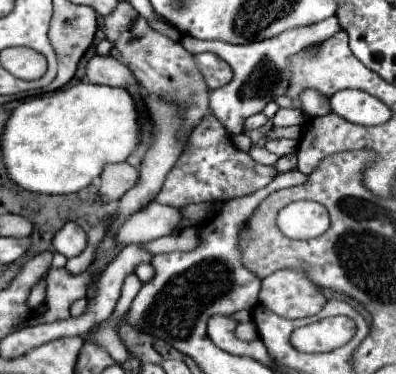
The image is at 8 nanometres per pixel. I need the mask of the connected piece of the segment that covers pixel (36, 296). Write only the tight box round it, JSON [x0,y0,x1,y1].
[27,281,46,309]

